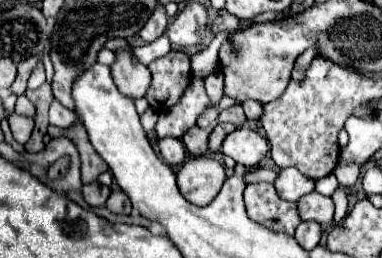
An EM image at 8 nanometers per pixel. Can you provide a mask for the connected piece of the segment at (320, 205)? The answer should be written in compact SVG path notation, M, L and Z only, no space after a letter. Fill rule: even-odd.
M309 192L297 202L297 210L301 220L313 220L321 226L329 226L333 222L333 200L319 192Z

